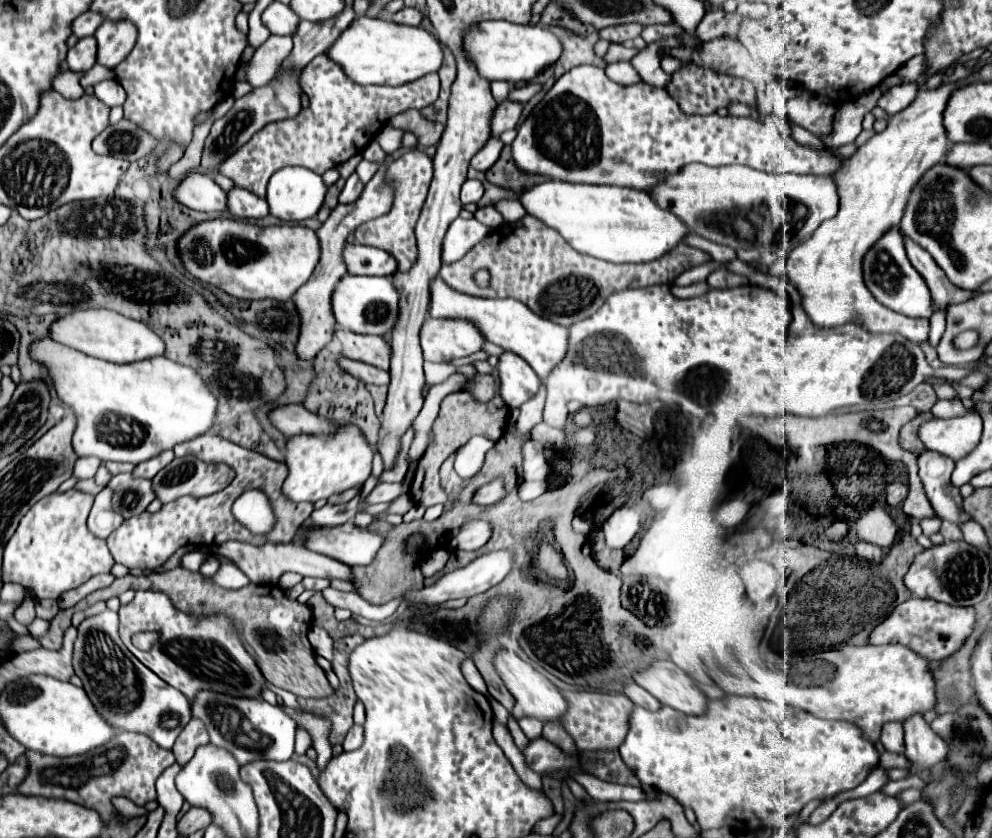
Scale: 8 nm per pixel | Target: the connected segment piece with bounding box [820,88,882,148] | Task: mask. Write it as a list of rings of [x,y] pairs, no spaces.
[[[876,88],[876,90],[870,90],[868,94],[862,94],[860,98],[840,106],[832,120],[832,132],[826,134],[824,138],[820,138],[822,144],[828,148],[838,148],[838,146],[854,142],[854,138],[862,132],[864,114],[876,106],[880,96],[882,96],[882,92],[880,92],[880,88]]]

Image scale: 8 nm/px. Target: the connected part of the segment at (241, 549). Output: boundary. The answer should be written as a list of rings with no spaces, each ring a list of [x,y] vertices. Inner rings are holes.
[[[226,542],[224,546],[216,546],[214,548],[216,554],[224,554],[228,558],[234,560],[236,566],[240,566],[246,576],[254,582],[254,584],[278,584],[278,578],[284,574],[284,572],[298,572],[302,576],[318,576],[318,578],[340,578],[340,580],[346,580],[346,582],[354,582],[354,572],[348,564],[342,564],[334,558],[328,558],[324,554],[318,554],[318,552],[308,552],[308,550],[302,550],[302,548],[296,548],[294,544],[290,546],[248,546],[248,544],[240,544],[240,542]]]

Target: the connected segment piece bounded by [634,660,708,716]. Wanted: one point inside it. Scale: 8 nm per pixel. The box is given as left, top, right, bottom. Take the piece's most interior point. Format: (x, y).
(663, 679)

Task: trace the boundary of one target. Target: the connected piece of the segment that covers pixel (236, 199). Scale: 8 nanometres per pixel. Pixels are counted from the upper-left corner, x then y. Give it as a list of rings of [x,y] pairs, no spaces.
[[[232,188],[228,192],[228,210],[232,216],[240,220],[250,220],[250,218],[266,218],[270,214],[266,198],[260,198],[248,190]]]

